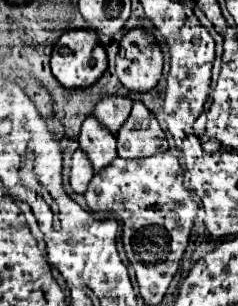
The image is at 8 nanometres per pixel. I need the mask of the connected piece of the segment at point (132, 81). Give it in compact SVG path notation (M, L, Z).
M136 27L122 35L116 73L126 89L150 91L162 77L164 55L154 35Z

